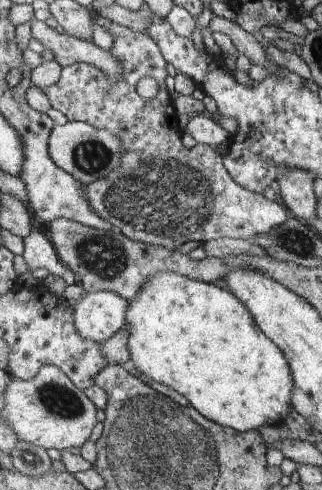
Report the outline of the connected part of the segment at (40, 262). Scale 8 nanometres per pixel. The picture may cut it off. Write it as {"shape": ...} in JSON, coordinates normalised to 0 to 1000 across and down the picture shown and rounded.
{"shape":[[[99,461],[96,473],[71,492],[78,506],[65,520],[75,522],[90,553],[143,545],[158,559],[193,565],[208,584],[230,578],[233,557],[193,539],[165,496],[124,473],[118,463]]]}

